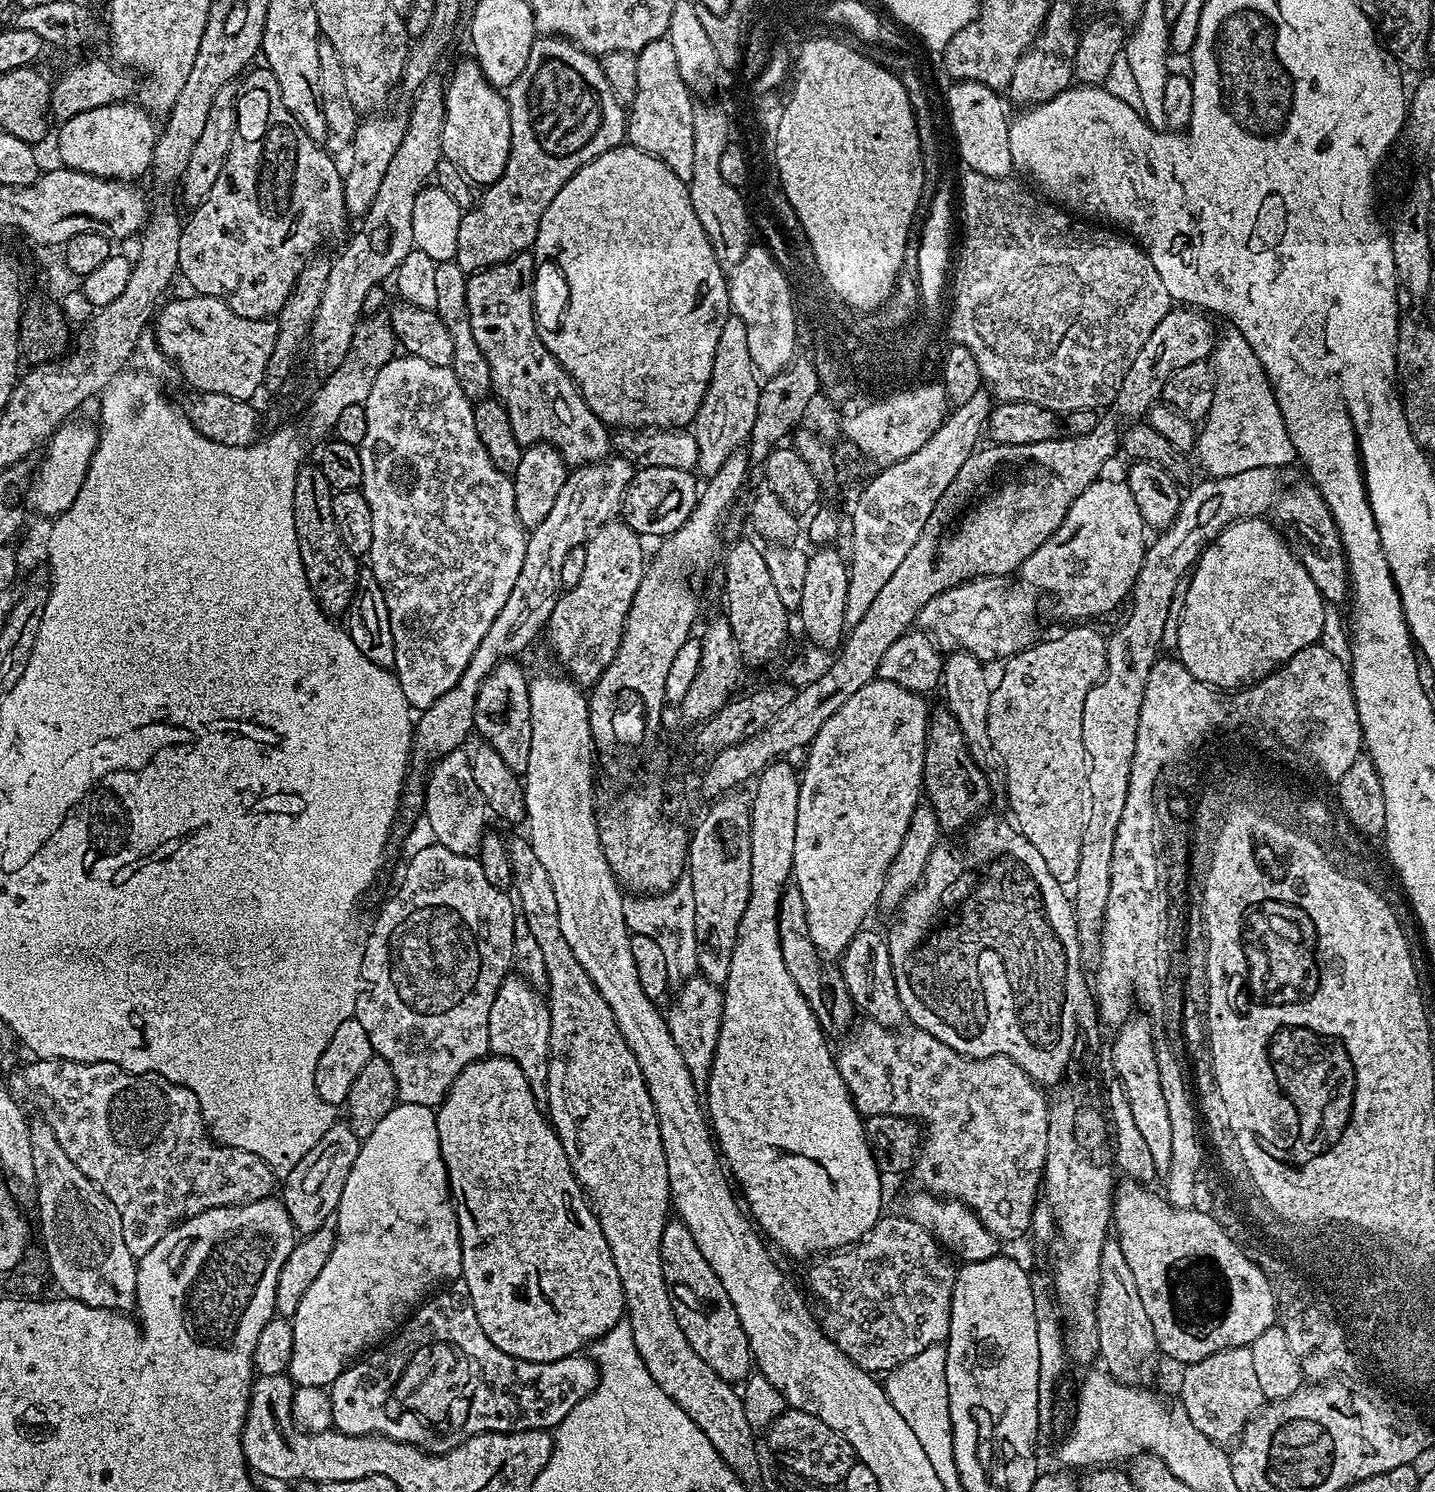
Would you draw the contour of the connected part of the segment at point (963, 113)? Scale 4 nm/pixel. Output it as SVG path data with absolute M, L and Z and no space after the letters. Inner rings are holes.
M958 80L949 85L948 120L952 123L952 136L956 139L956 152L965 164L963 167L969 172L986 174L990 178L1011 177L1014 169L1008 133L1010 115L1005 97L995 88L982 86L982 82Z

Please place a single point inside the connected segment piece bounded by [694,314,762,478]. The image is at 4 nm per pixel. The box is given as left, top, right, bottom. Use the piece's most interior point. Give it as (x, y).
(725, 421)

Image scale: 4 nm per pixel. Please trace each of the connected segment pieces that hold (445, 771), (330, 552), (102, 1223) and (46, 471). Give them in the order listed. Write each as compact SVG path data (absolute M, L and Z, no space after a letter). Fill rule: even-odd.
M457 750L431 765L424 782L422 814L434 830L436 843L446 846L446 850L454 850L454 854L476 856L489 827L490 813L488 803L482 798L482 790L478 790L478 785L474 782L474 774L468 765L469 759L468 752Z
M305 463L299 468L292 481L292 530L298 534L298 550L302 554L302 562L300 563L301 568L306 570L306 578L310 582L310 591L316 595L316 600L319 602L321 608L329 614L340 614L347 613L348 608L352 604L353 598L356 596L356 577L358 575L358 564L357 557L350 554L350 550L346 550L346 545L342 542L342 534L338 534L338 522L334 522L334 506L332 505L332 487L330 482L326 482L326 478L322 478L322 470L318 470L315 463Z
M40 1118L33 1119L30 1124L30 1154L34 1158L34 1178L36 1179L34 1195L36 1195L36 1208L40 1211L40 1232L44 1235L44 1252L48 1255L48 1268L52 1271L53 1282L64 1291L61 1293L67 1299L81 1300L83 1304L89 1304L95 1308L107 1308L109 1310L131 1309L136 1299L137 1261L130 1254L130 1250L126 1250L126 1238L122 1238L122 1218L118 1214L118 1209L114 1206L114 1202L110 1202L110 1198L106 1198L103 1190L90 1178L86 1178L86 1174L82 1174L82 1170L78 1170L78 1166L74 1166L74 1162L70 1162L70 1157L66 1155L66 1150L62 1150L62 1146L58 1146L58 1138L54 1138L54 1130Z
M65 422L52 433L47 441L48 453L40 464L40 469L35 469L34 479L27 485L26 500L32 503L36 512L44 516L59 518L65 513L78 494L83 491L82 482L86 478L86 470L90 468L90 458L94 454L96 446L97 429L88 424L72 424Z

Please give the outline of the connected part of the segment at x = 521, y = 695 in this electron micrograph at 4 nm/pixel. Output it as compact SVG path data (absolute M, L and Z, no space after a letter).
M519 659L503 660L482 678L482 686L478 686L478 702L474 708L474 729L475 735L481 736L483 743L492 747L498 752L502 762L510 766L518 774L524 773L526 766L530 762L530 694L528 693L529 673L524 673L524 668L520 665Z

